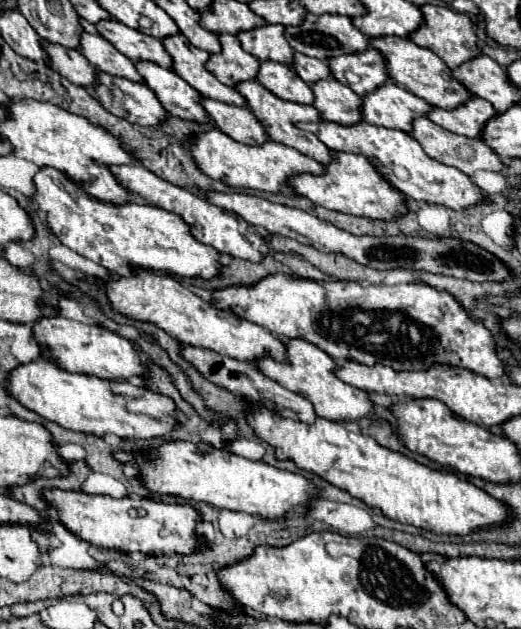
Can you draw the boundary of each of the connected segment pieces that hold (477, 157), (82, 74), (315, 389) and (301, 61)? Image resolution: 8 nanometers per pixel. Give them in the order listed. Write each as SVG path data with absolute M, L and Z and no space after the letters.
M417 117L413 121L413 131L409 131L415 139L419 139L419 145L423 147L423 151L431 157L437 159L443 165L455 167L465 175L473 175L475 171L501 171L505 169L503 159L497 153L491 153L491 149L487 149L487 145L483 145L483 141L479 139L471 139L471 137L463 137L451 131L443 131L437 123L429 121L427 117Z
M43 41L43 49L47 53L47 63L59 75L63 75L75 85L95 85L95 67L89 65L89 61L77 49L69 49L51 41Z
M289 339L289 341L283 341L283 345L287 351L287 357L283 361L277 361L277 359L271 359L269 355L263 355L263 357L255 359L253 365L265 377L269 377L269 379L277 381L279 385L287 387L289 391L309 399L317 417L325 417L331 421L341 421L341 419L361 421L373 411L373 403L369 401L365 391L355 389L333 375L333 369L337 365L325 351L321 351L319 347L315 347L313 343L309 343L305 339Z
M293 53L293 61L291 61L289 67L291 67L305 83L309 83L309 85L315 83L315 81L319 81L319 79L323 79L323 77L329 77L329 75L331 75L331 71L329 71L329 67L327 67L325 61L307 57L307 55L303 55L303 53Z

